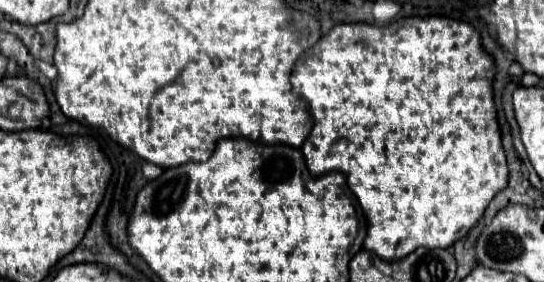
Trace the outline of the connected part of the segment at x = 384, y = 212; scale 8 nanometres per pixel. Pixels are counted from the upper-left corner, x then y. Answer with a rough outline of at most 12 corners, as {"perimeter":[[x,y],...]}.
{"perimeter":[[448,17],[342,23],[292,87],[364,249],[462,239],[508,183],[494,59]]}

